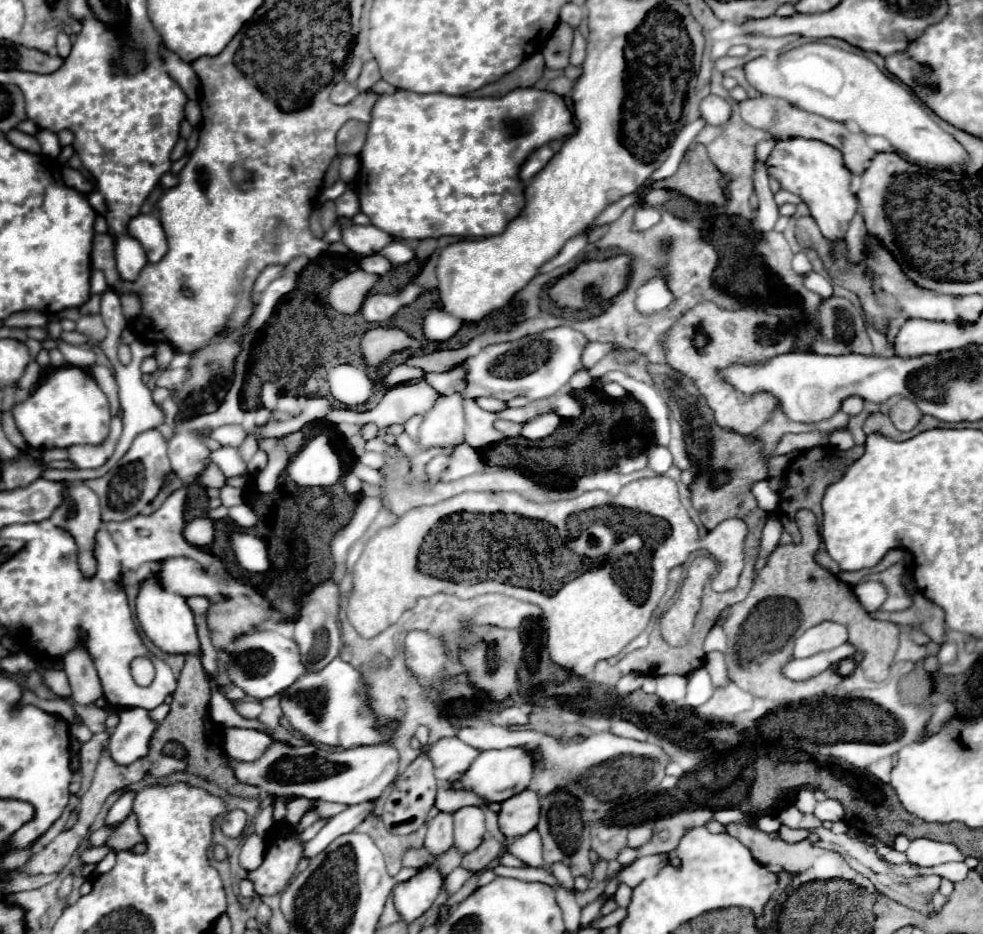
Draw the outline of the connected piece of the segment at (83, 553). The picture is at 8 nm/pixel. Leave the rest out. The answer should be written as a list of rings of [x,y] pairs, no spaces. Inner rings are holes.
[[[71,482],[65,492],[63,504],[51,516],[53,526],[69,532],[79,548],[79,568],[85,576],[95,574],[93,536],[101,528],[99,498],[85,484]]]

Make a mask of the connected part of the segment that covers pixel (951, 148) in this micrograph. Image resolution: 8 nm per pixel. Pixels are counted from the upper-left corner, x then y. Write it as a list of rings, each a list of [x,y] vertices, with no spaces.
[[[809,42],[791,48],[773,60],[765,56],[753,58],[745,62],[743,70],[757,92],[783,98],[801,110],[829,120],[853,122],[863,134],[887,138],[899,154],[905,154],[915,164],[937,170],[959,170],[965,160],[965,150],[925,112],[911,88],[883,74],[865,56],[857,56],[825,42]]]

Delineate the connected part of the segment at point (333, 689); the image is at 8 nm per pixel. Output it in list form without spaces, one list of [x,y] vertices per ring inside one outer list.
[[[341,658],[331,660],[331,664],[319,672],[307,672],[299,676],[285,692],[281,692],[281,710],[291,728],[297,730],[307,742],[337,746],[343,750],[385,744],[395,738],[395,732],[401,726],[399,720],[391,720],[387,724],[377,720],[371,708],[369,684],[365,676]]]

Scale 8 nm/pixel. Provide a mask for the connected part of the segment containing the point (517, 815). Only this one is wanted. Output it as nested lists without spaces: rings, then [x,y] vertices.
[[[523,790],[503,802],[499,812],[499,828],[507,838],[517,838],[533,828],[539,822],[539,798],[531,790]]]

